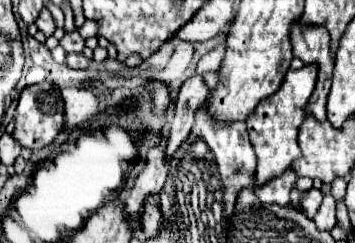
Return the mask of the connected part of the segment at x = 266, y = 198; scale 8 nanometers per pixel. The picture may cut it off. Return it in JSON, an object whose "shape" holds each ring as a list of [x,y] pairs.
{"shape":[[[285,172],[281,178],[275,178],[273,182],[269,182],[269,186],[261,186],[261,190],[253,190],[253,192],[263,204],[289,206],[289,192],[295,182],[297,182],[297,174]]]}

